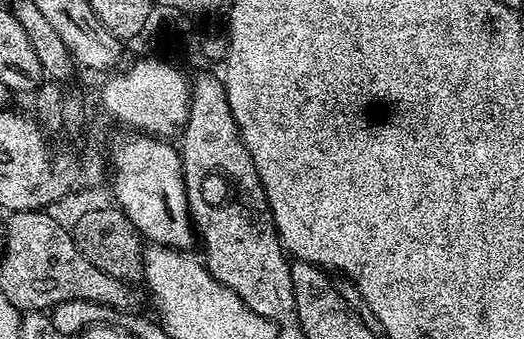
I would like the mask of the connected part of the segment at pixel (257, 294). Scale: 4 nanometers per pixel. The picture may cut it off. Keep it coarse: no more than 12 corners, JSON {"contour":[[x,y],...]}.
{"contour":[[212,73],[178,141],[202,262],[258,315],[296,310],[289,256]]}

